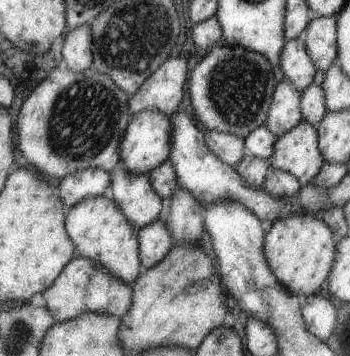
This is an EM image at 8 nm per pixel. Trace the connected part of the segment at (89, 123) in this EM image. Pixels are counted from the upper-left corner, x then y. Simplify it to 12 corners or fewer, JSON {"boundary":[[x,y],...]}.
{"boundary":[[91,28],[23,102],[22,155],[58,183],[111,174],[130,96],[93,67]]}

